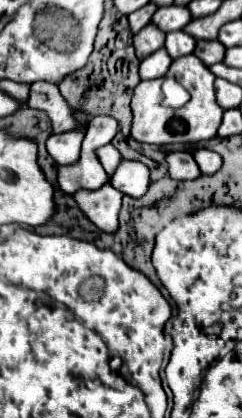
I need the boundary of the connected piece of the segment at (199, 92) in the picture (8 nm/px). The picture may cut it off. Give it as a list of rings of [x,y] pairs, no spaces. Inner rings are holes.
[[[190,54],[190,56],[182,56],[178,60],[172,62],[170,76],[174,76],[178,82],[182,82],[182,86],[186,90],[190,90],[192,98],[190,102],[182,108],[182,110],[170,110],[162,106],[164,94],[162,94],[162,78],[156,80],[144,80],[134,88],[134,96],[132,96],[132,114],[134,114],[134,122],[132,122],[132,138],[138,142],[146,142],[146,144],[178,144],[178,142],[200,142],[200,140],[210,140],[216,136],[216,130],[222,122],[224,116],[224,108],[220,108],[220,104],[216,102],[214,96],[214,80],[216,76],[210,72],[210,68],[200,62],[198,56]]]

